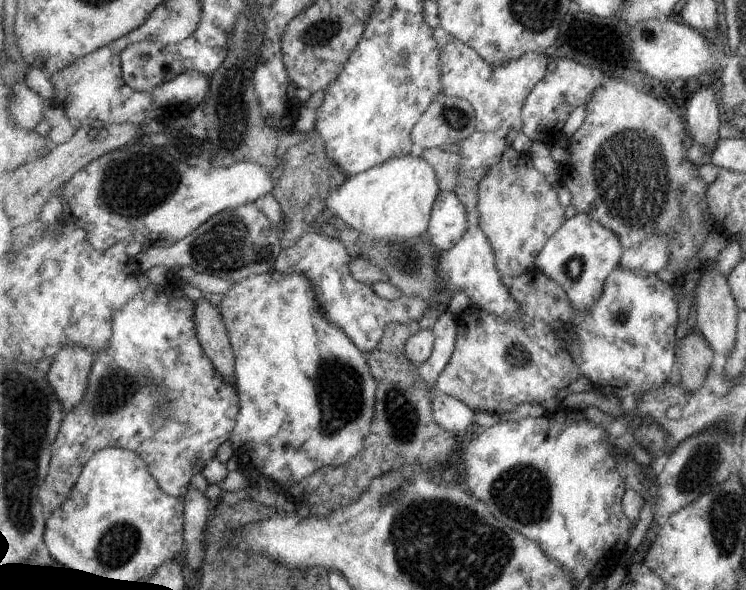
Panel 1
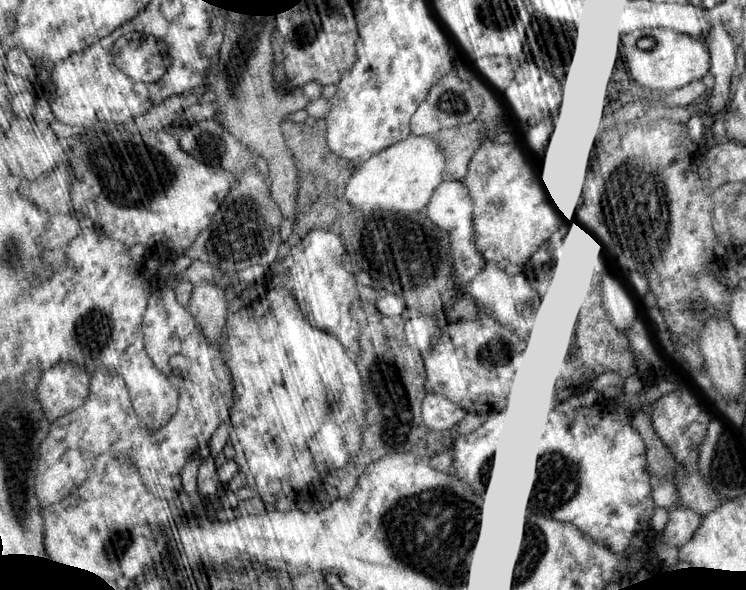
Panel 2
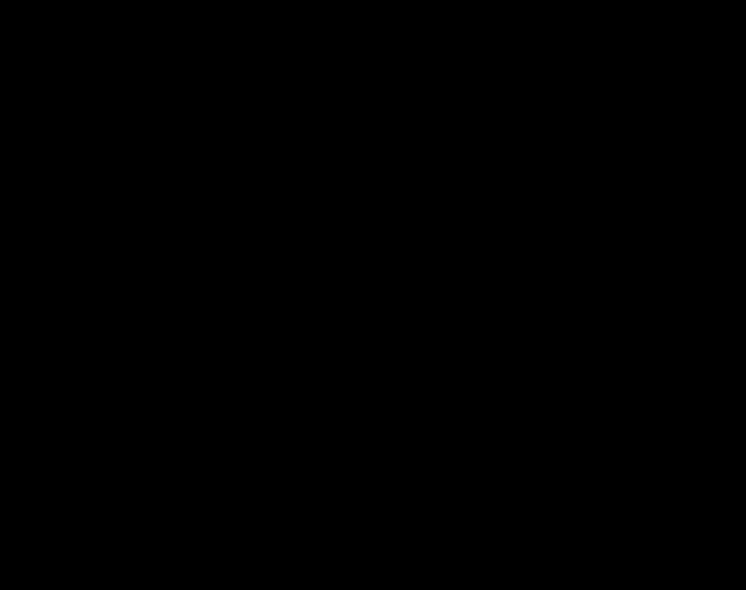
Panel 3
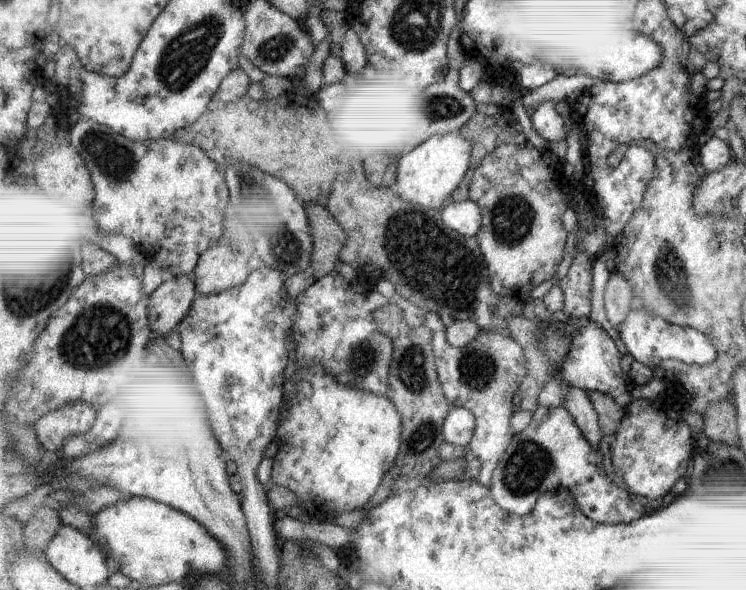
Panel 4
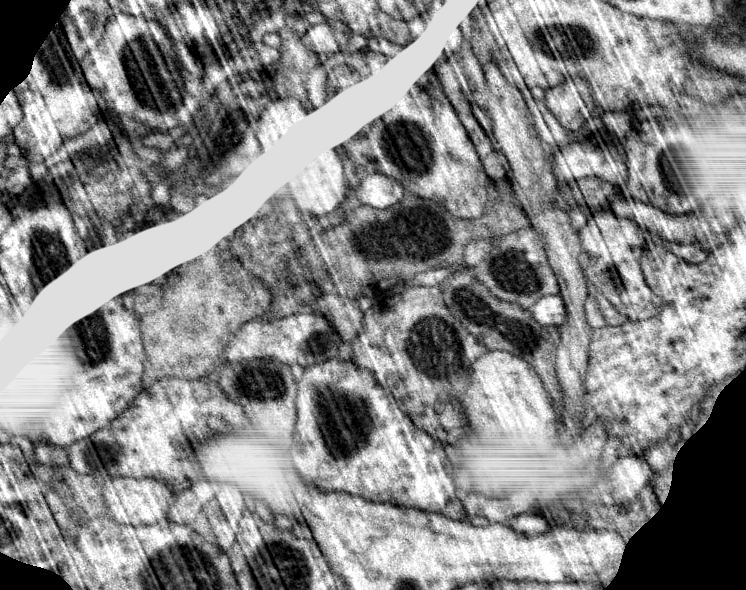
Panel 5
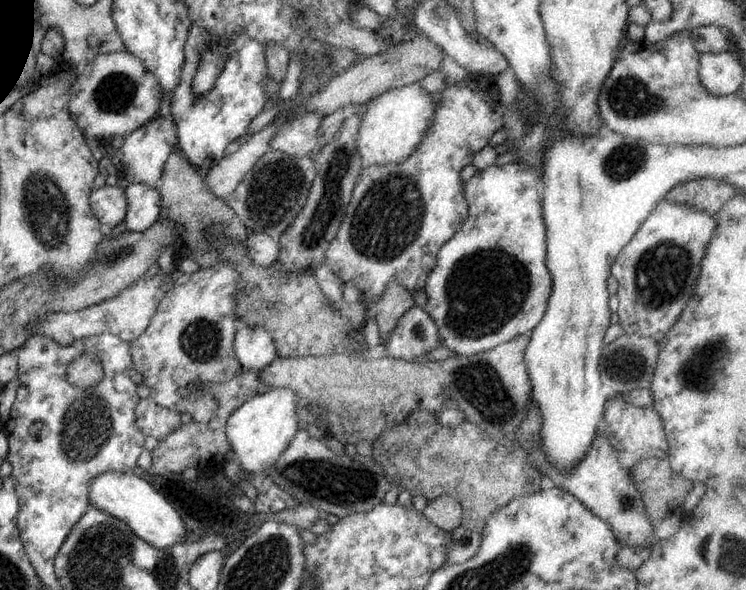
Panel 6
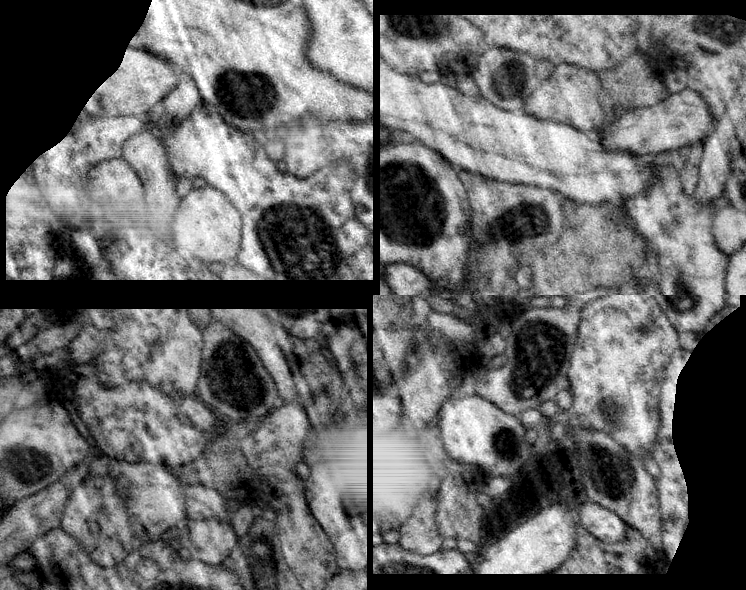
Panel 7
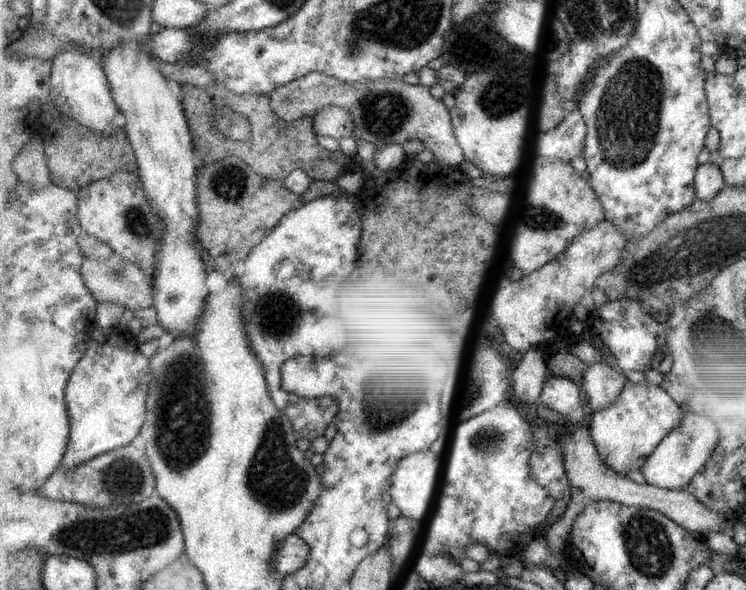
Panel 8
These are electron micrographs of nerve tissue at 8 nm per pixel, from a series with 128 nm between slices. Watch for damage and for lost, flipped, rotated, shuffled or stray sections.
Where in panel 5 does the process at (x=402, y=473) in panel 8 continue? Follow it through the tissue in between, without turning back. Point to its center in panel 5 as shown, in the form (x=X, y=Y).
(x=507, y=400)

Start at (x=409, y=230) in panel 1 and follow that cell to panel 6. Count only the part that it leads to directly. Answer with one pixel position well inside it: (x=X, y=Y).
(x=256, y=430)

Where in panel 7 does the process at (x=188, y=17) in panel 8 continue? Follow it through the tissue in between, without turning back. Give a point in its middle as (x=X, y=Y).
(x=731, y=230)

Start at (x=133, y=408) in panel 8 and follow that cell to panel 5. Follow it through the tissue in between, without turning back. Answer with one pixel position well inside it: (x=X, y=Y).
(x=289, y=581)

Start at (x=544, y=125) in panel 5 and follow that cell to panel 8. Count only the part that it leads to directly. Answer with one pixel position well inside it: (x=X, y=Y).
(x=603, y=384)

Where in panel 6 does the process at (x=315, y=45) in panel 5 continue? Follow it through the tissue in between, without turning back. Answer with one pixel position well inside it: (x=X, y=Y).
(x=155, y=421)

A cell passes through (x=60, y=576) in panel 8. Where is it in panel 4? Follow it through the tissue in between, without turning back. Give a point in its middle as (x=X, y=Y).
(x=78, y=557)

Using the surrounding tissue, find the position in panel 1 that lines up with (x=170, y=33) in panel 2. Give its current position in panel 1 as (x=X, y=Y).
(x=175, y=41)

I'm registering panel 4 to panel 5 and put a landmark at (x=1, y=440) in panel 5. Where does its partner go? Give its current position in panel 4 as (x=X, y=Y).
(x=53, y=47)

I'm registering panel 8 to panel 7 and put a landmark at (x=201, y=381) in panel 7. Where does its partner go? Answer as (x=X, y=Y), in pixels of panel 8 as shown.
(x=487, y=411)

